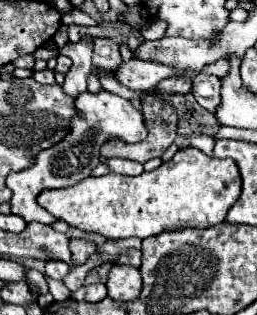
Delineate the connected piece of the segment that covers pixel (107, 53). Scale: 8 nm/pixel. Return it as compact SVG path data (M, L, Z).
M95 39L95 51L93 51L93 65L101 69L117 69L121 65L119 45L111 39Z

